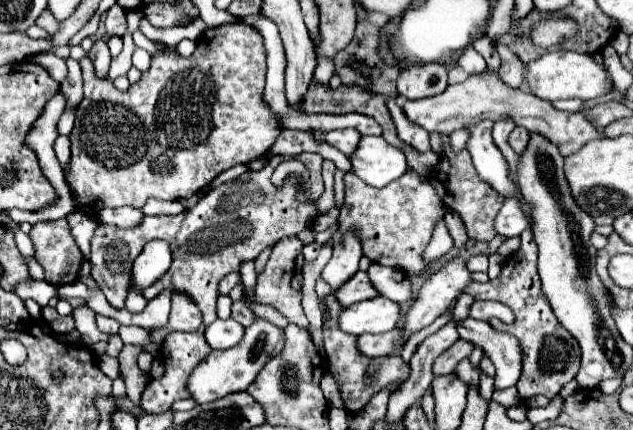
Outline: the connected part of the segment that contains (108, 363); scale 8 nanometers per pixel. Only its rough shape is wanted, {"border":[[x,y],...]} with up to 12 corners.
{"border":[[108,354],[98,358],[100,370],[108,378],[120,376],[118,358]]}

